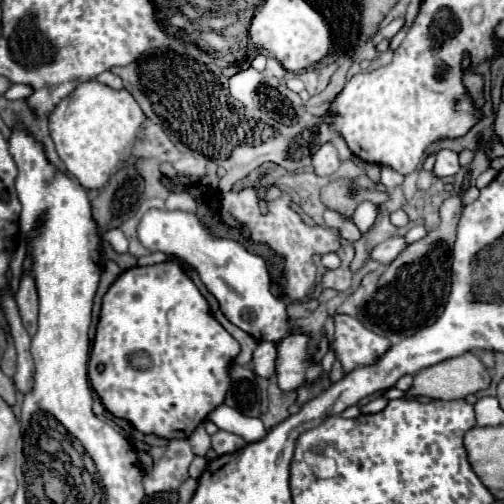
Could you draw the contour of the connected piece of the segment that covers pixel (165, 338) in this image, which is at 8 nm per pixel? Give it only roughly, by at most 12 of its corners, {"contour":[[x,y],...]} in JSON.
{"contour":[[176,261],[102,297],[88,379],[138,431],[188,439],[238,341]]}

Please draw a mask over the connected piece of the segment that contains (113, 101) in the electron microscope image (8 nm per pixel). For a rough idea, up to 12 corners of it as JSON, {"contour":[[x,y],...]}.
{"contour":[[86,81],[48,115],[66,169],[100,189],[146,115]]}

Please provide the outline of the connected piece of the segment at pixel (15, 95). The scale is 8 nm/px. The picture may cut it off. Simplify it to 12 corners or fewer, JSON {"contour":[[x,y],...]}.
{"contour":[[12,85],[4,97],[24,99],[32,93],[28,85]]}

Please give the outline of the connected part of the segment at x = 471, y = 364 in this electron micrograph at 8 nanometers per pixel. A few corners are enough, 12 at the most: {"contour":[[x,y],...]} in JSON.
{"contour":[[474,353],[414,375],[406,399],[464,399],[490,385]]}

